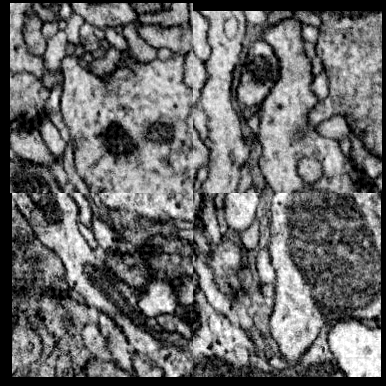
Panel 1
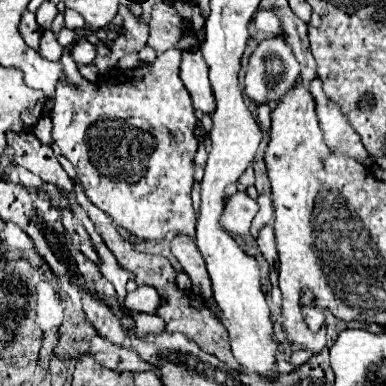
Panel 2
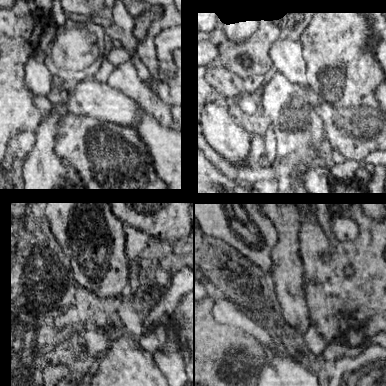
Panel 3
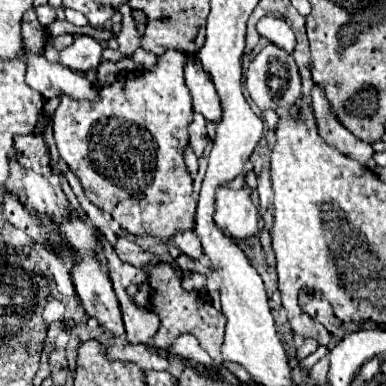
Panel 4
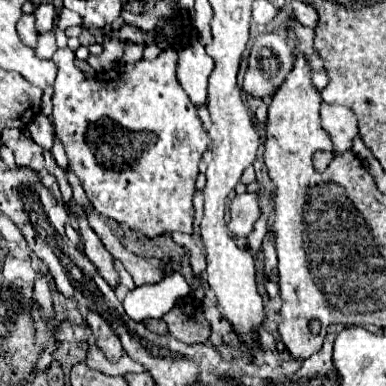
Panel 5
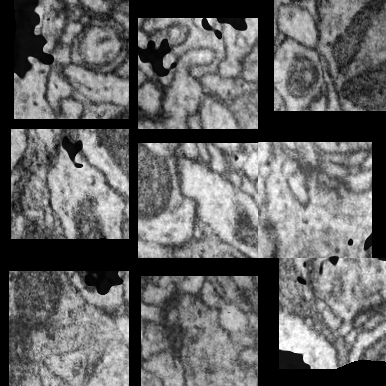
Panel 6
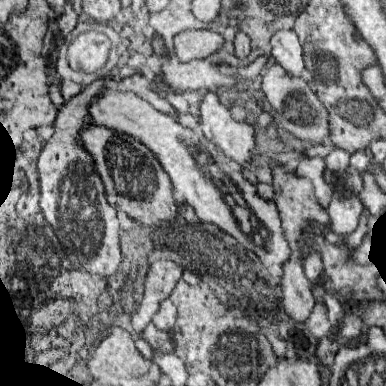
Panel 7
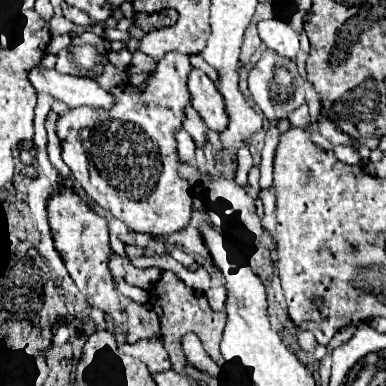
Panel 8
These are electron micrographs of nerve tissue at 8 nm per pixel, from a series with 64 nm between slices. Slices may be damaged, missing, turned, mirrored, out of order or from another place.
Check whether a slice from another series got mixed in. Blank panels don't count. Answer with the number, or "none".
none

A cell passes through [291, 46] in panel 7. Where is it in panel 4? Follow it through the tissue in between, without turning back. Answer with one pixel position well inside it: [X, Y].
[277, 32]

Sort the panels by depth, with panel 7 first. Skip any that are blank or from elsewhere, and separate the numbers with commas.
7, 3, 6, 8, 4, 2, 5, 1

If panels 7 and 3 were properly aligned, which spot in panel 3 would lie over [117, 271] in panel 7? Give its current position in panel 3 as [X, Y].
[127, 281]

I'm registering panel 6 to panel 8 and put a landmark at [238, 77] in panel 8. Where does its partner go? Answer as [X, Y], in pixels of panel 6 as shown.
[246, 95]

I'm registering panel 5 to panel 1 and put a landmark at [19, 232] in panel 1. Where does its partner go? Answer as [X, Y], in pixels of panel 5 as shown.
[8, 242]

